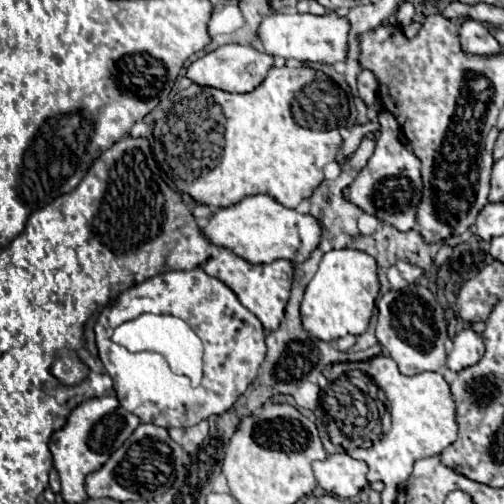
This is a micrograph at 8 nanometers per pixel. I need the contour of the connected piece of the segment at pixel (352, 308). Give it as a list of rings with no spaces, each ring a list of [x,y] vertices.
[[[332,249],[324,253],[314,279],[304,291],[300,307],[302,325],[322,341],[334,341],[344,335],[362,335],[368,329],[374,301],[380,293],[376,259],[358,249]]]

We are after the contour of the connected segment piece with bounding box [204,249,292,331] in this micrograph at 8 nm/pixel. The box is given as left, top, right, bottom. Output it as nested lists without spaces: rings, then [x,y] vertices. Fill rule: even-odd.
[[[218,249],[218,253],[206,261],[204,271],[224,281],[236,293],[240,303],[260,319],[266,331],[278,329],[284,317],[284,307],[290,297],[290,285],[292,285],[292,263],[290,261],[276,259],[268,265],[252,265],[228,249]]]

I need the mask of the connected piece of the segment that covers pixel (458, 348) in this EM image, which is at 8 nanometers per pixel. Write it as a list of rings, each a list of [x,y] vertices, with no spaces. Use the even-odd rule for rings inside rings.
[[[464,329],[454,337],[452,351],[448,353],[448,367],[450,371],[462,371],[482,359],[484,353],[484,343],[478,333],[472,329]]]

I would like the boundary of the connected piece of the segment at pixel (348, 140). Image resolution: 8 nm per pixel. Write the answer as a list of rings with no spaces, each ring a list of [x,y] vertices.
[[[369,121],[364,125],[360,125],[360,127],[352,127],[352,129],[348,129],[348,127],[342,127],[340,129],[340,133],[342,133],[342,137],[344,137],[344,143],[342,143],[342,151],[340,151],[340,165],[356,151],[356,147],[360,145],[360,141],[362,141],[362,137],[364,135],[368,135],[369,132],[375,132],[380,130],[380,125],[378,121]]]

